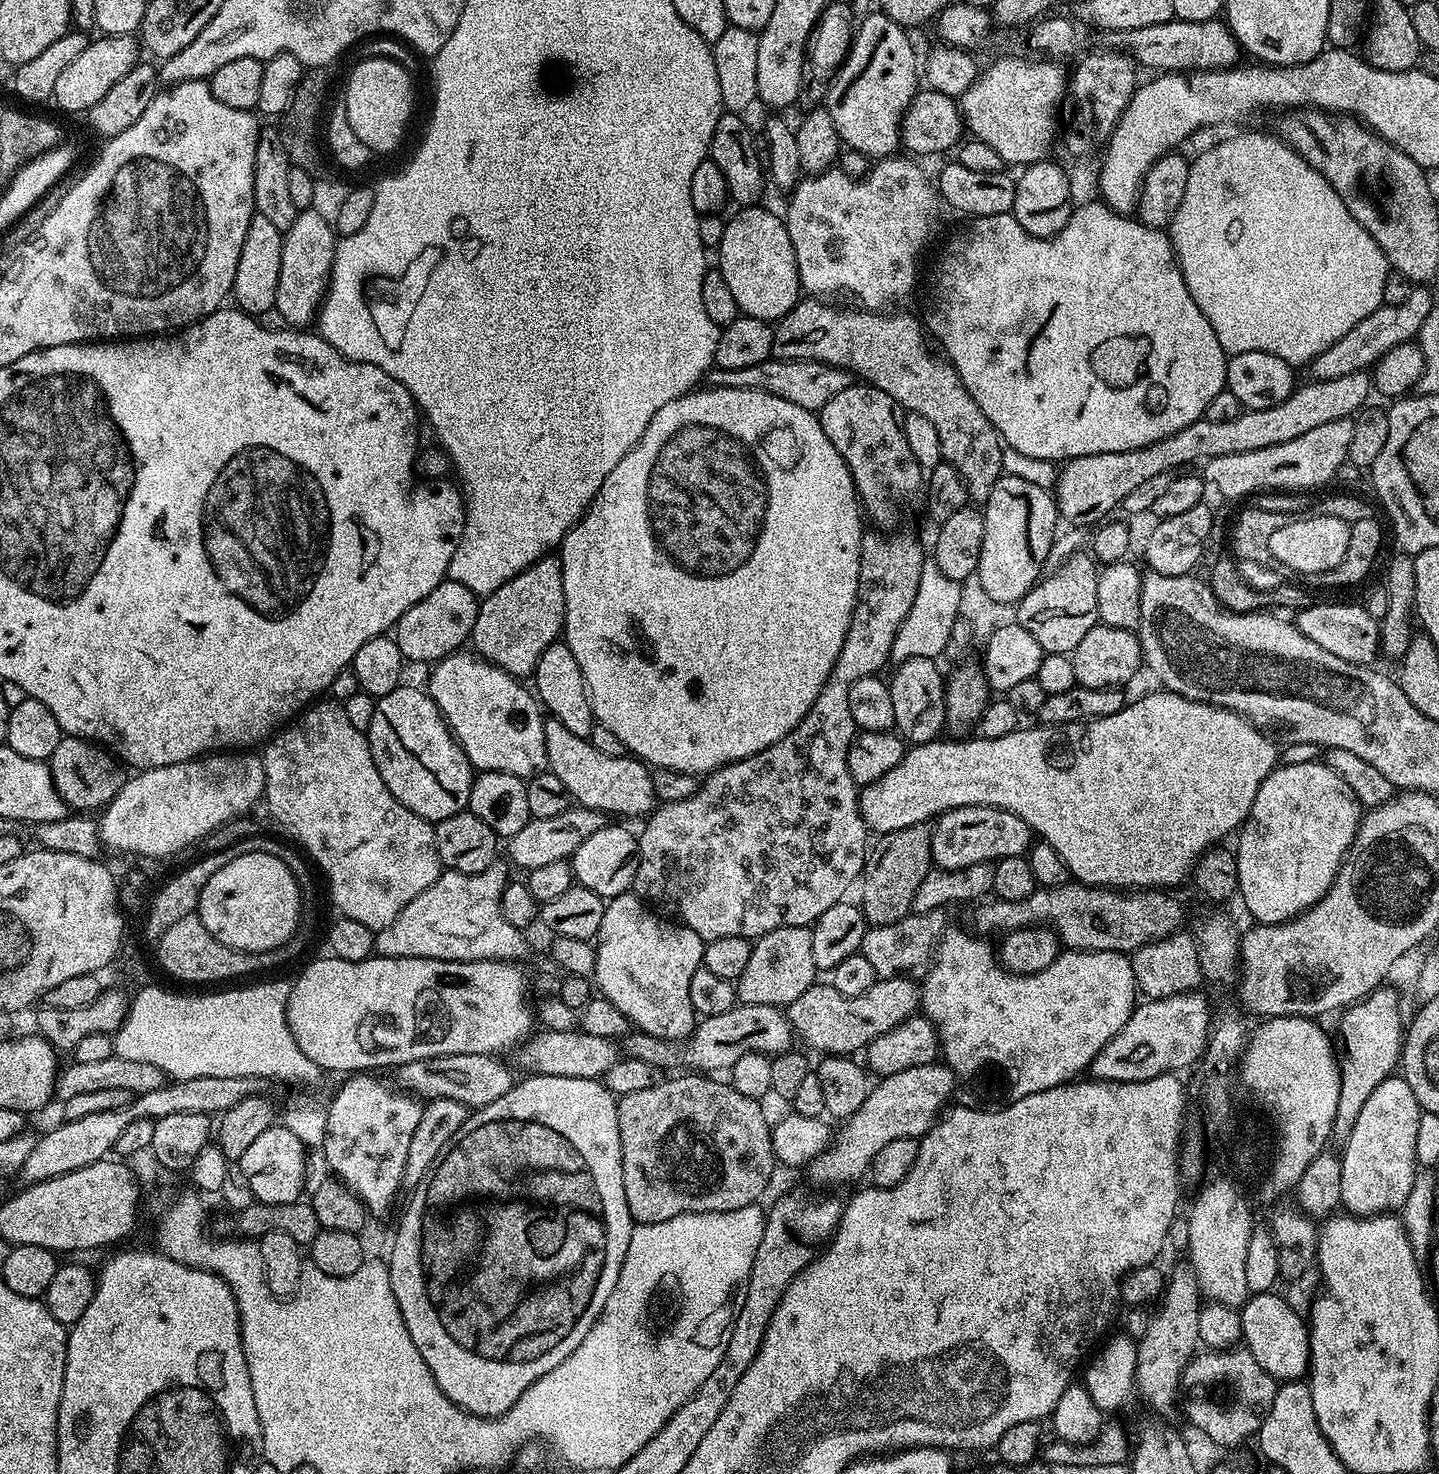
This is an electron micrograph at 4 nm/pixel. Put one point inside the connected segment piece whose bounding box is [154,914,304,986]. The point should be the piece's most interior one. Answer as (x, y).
(187, 951)

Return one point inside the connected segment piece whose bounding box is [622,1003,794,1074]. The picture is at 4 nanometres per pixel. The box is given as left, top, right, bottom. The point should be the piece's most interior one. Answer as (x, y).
(718, 1041)

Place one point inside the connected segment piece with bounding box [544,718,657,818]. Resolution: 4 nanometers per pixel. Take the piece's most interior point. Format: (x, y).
(623, 786)

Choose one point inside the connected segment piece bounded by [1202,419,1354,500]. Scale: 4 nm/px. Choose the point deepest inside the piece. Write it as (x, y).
(1311, 459)

